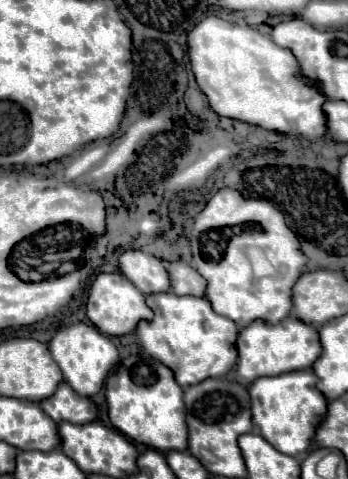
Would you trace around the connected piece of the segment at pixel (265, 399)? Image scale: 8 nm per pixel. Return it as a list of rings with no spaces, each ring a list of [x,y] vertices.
[[[311,369],[281,373],[277,377],[259,377],[249,385],[253,423],[257,431],[281,453],[299,455],[307,451],[315,439],[317,425],[325,417],[327,401],[317,393],[317,377]]]

